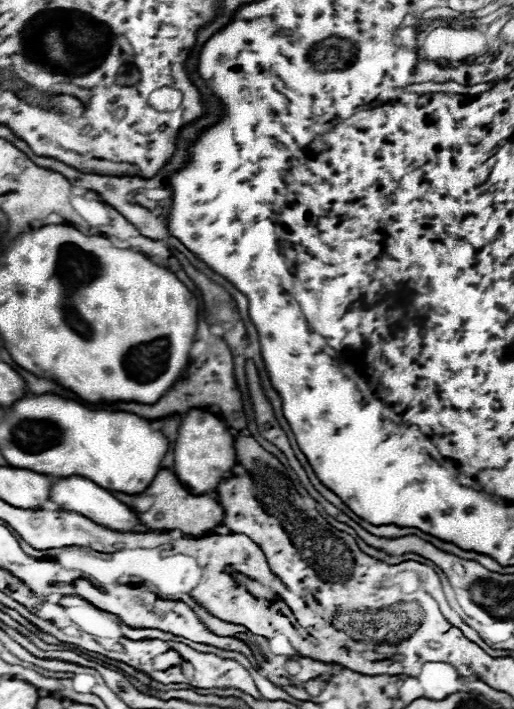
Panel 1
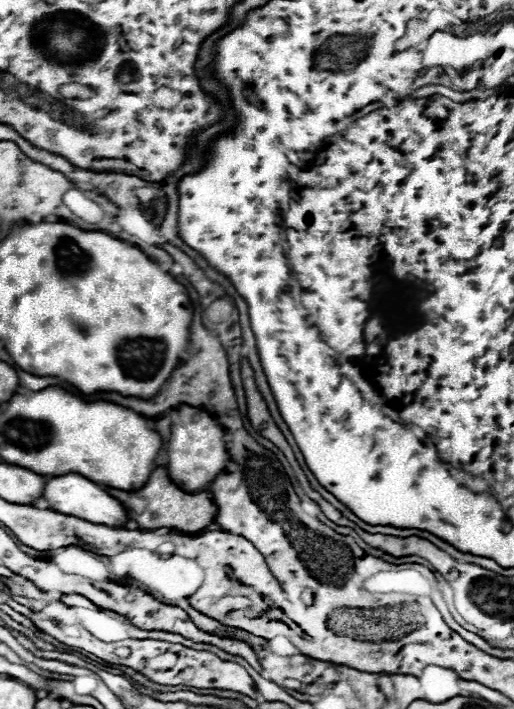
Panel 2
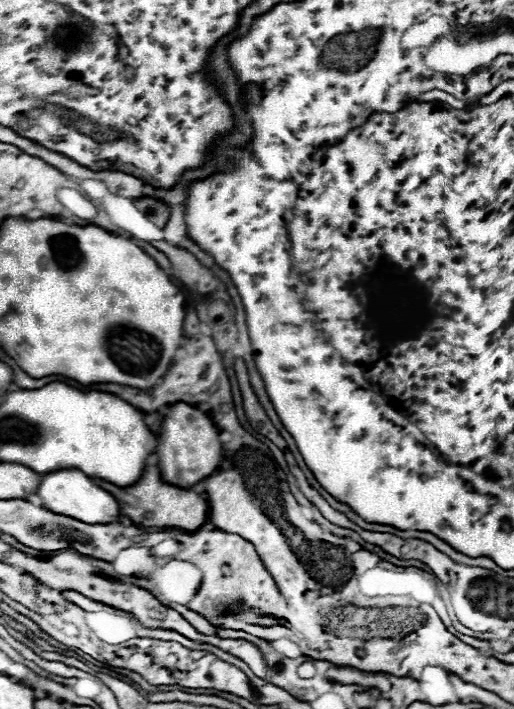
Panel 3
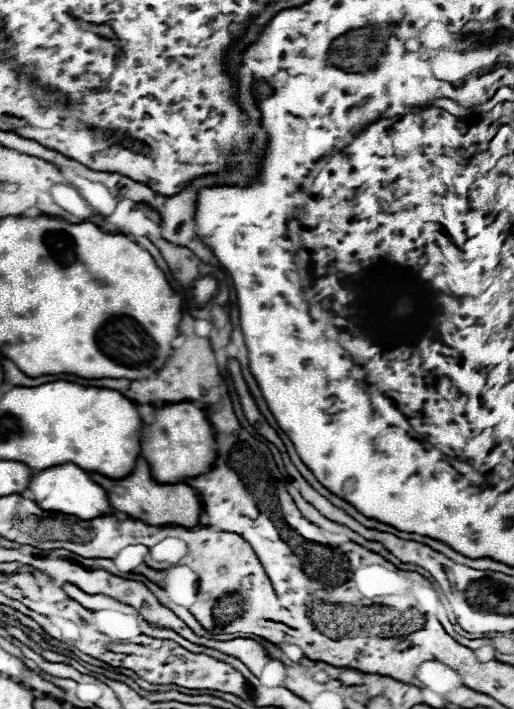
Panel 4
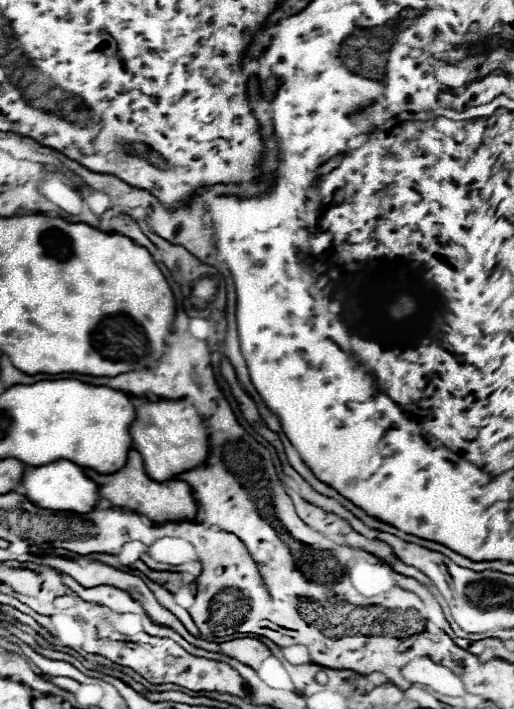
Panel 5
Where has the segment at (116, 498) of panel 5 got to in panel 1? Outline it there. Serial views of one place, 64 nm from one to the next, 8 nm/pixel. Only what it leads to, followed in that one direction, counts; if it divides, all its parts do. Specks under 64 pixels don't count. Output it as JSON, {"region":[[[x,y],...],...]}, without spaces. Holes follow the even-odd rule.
{"region":[[[162,468],[152,480],[152,484],[140,494],[134,494],[134,496],[132,494],[128,496],[124,492],[112,492],[112,494],[118,500],[124,500],[124,504],[132,506],[138,512],[138,518],[142,520],[142,524],[146,524],[152,530],[182,530],[184,534],[200,538],[200,536],[206,536],[216,526],[220,526],[224,520],[224,510],[216,500],[214,492],[202,494],[202,496],[190,494],[182,486],[182,482],[176,478],[176,474],[166,468]]]}

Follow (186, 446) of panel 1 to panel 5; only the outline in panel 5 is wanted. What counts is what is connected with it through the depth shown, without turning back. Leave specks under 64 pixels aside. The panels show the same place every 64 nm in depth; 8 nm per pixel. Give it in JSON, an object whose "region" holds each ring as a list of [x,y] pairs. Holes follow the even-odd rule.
{"region":[[[160,400],[160,402],[142,402],[142,408],[136,408],[136,422],[130,426],[130,434],[134,440],[134,448],[142,454],[146,472],[156,482],[174,480],[178,474],[200,468],[206,464],[206,458],[210,451],[208,436],[205,431],[204,420],[198,414],[198,410],[188,404],[186,400]]]}

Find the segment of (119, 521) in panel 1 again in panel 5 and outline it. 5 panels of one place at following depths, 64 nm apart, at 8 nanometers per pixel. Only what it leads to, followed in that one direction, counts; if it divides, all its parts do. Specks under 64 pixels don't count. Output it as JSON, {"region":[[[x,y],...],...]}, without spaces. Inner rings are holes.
{"region":[[[58,460],[46,466],[38,466],[38,468],[28,466],[24,470],[22,486],[26,488],[26,498],[46,510],[72,510],[78,514],[88,514],[102,500],[98,494],[98,484],[92,482],[78,464],[68,462],[68,460]]]}

